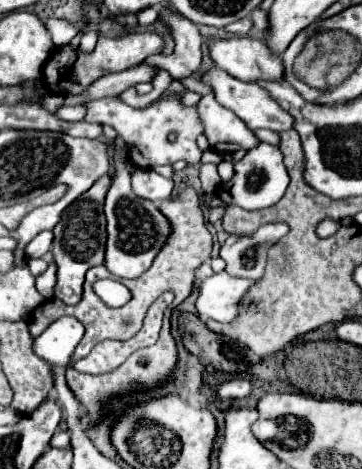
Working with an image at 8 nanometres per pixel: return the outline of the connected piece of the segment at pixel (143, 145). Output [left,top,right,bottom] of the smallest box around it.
[85,94,203,168]

